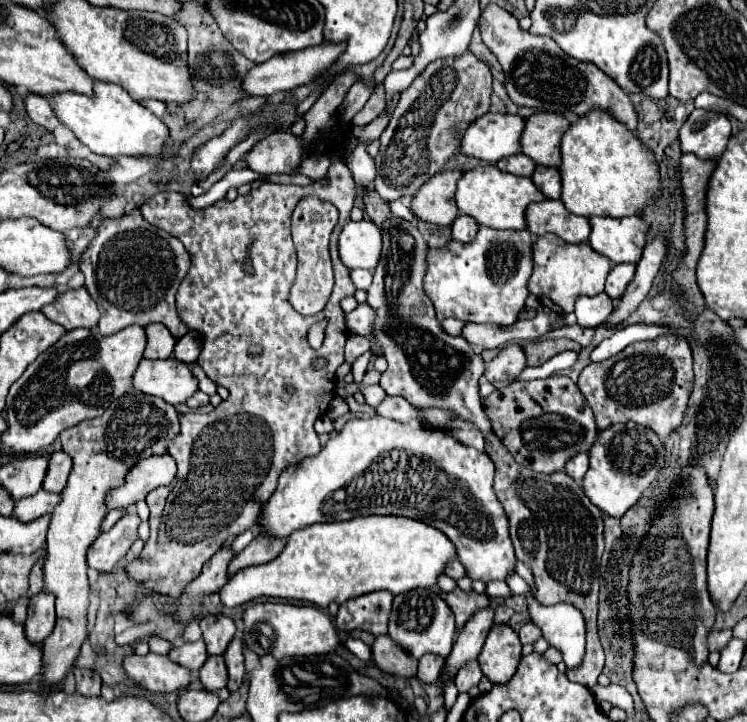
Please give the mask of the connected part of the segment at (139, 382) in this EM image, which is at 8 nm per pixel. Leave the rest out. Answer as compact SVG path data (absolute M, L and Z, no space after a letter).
M169 357L169 359L141 359L135 375L133 387L145 395L161 397L171 405L185 403L197 391L197 379L193 377L189 365Z

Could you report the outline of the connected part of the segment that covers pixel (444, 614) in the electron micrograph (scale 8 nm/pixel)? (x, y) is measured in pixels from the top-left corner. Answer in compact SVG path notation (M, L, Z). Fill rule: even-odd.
M413 589L393 599L393 611L389 615L389 637L397 641L415 659L433 653L447 657L455 637L455 619L449 605L441 599L437 589Z

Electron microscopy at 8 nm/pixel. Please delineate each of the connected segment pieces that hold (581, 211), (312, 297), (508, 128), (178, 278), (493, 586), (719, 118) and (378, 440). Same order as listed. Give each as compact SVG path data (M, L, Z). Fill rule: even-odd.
M593 109L581 115L569 125L561 139L561 201L569 213L581 217L629 217L637 215L641 209L657 201L657 191L661 185L657 163L649 149L631 133L623 123L619 123L611 113L603 109Z
M309 195L297 203L291 217L291 235L297 249L297 277L289 293L289 303L301 315L317 315L329 301L333 289L333 269L329 259L329 235L337 223L337 209L327 201Z
M485 113L481 117L477 117L477 121L469 123L469 127L461 133L457 133L461 147L459 151L467 157L475 157L481 161L489 161L489 163L497 163L503 157L509 157L513 153L519 153L519 137L521 131L525 127L525 119L517 117L517 115L503 115L503 113Z
M139 207L119 219L99 215L95 237L81 253L79 261L79 269L85 275L85 289L95 299L101 313L97 323L99 333L113 335L133 323L141 327L163 323L175 339L181 339L187 327L177 315L175 293L189 267L191 259L181 241L147 223Z
M493 581L493 583L485 585L485 595L495 599L495 597L507 597L507 595L511 595L511 591L505 585L505 581Z
M695 109L683 123L679 133L681 151L693 153L699 159L717 161L731 137L731 123L723 113Z
M387 417L351 419L343 431L329 439L317 457L309 457L281 473L279 485L259 517L259 531L287 537L297 529L323 521L347 521L361 515L409 517L429 523L449 537L467 577L481 579L483 583L505 579L507 573L515 569L517 559L509 539L505 511L493 491L493 473L493 461L487 453L479 453L475 447L459 443L449 431L423 425L419 419L409 423Z

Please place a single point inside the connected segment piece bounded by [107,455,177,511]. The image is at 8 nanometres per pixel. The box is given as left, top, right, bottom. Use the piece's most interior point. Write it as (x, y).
(153, 472)

